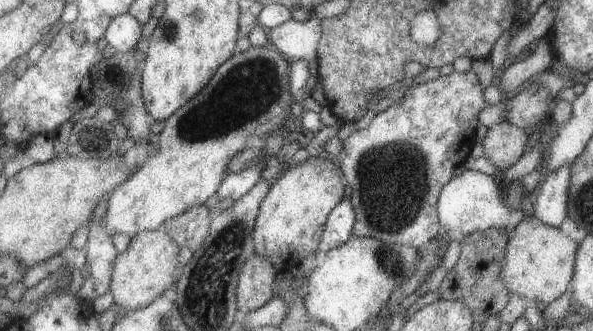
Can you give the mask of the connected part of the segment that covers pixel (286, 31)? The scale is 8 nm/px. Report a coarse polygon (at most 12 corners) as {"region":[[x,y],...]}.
{"region":[[322,18],[267,30],[288,61],[317,58]]}

